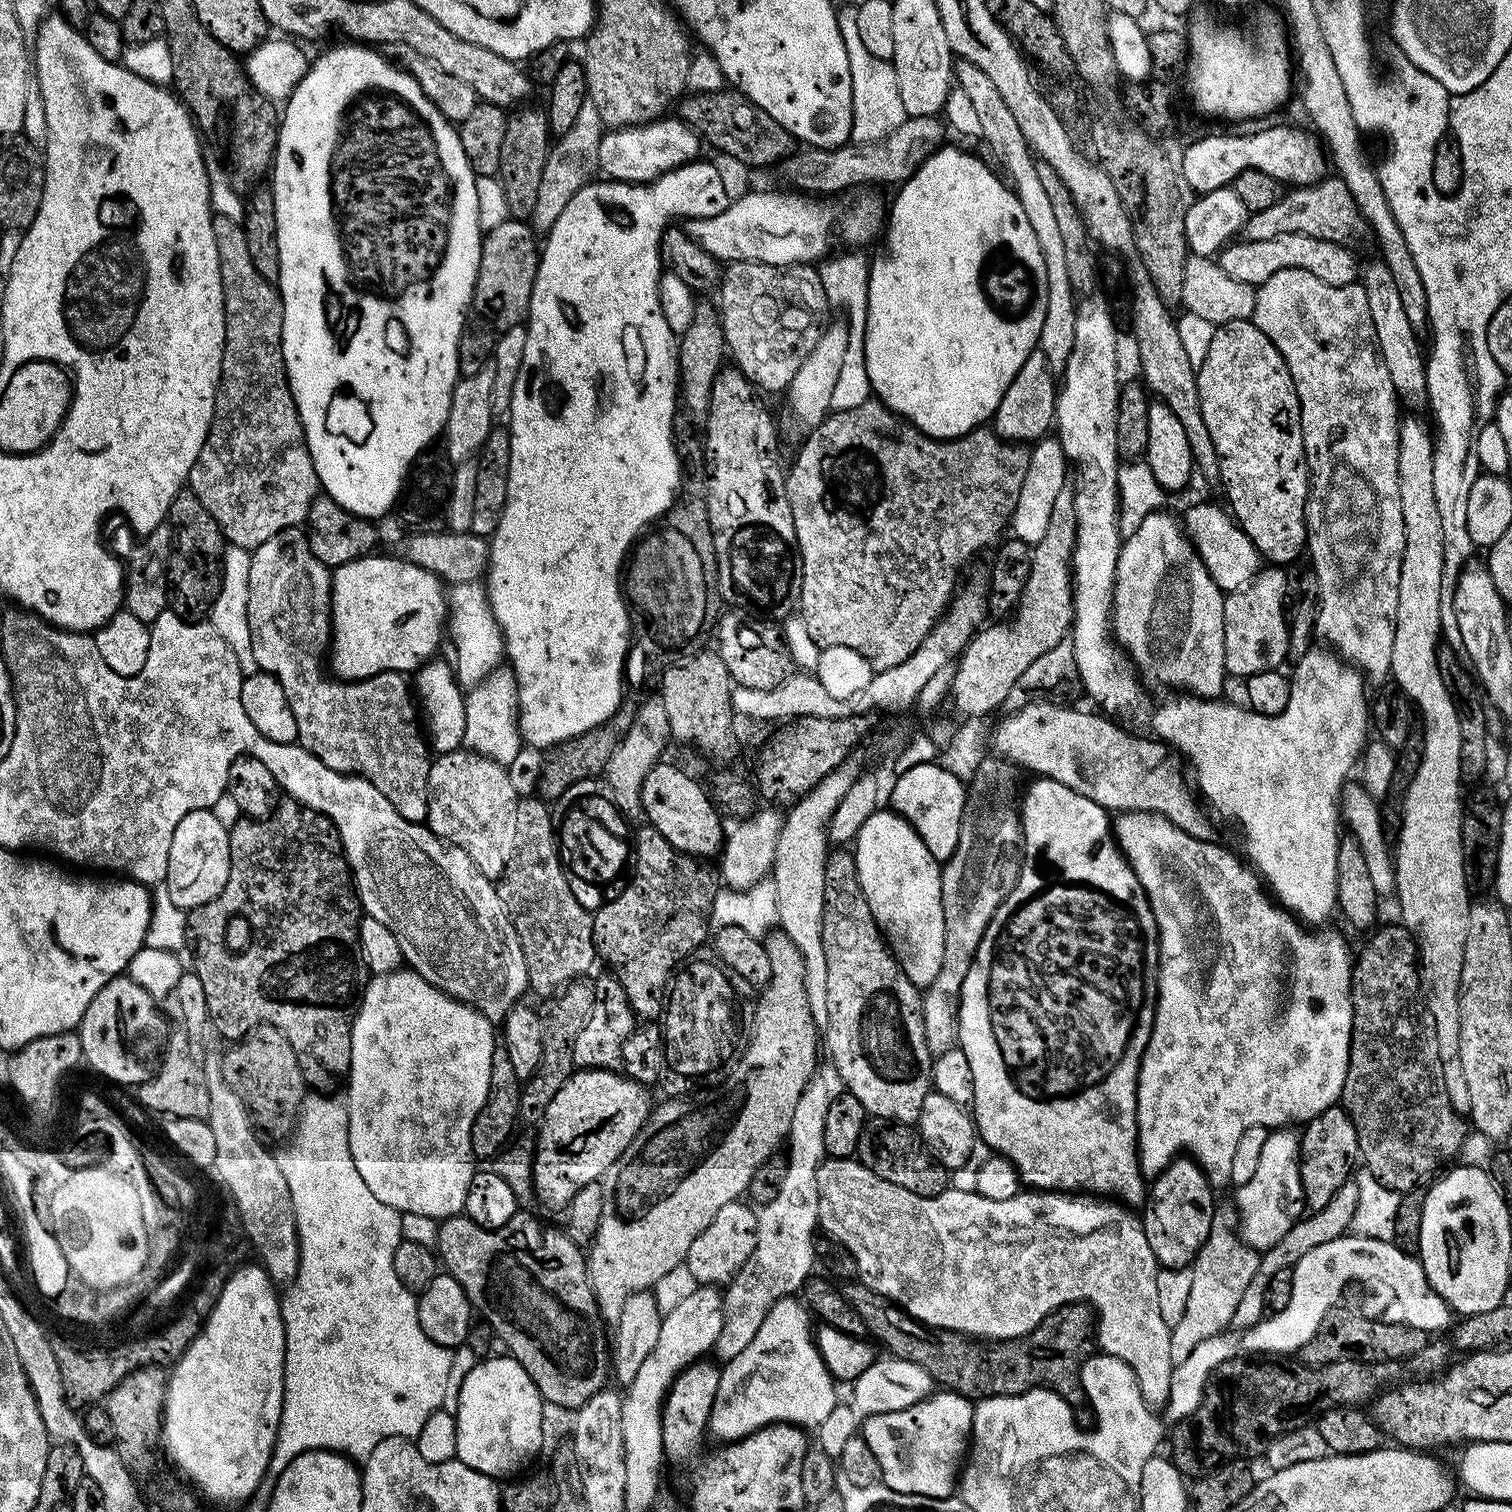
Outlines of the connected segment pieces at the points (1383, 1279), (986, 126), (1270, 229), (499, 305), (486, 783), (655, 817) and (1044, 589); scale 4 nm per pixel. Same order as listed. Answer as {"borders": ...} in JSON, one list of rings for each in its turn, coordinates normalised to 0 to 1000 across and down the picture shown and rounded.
{"borders":[[[[896,816],[886,817],[882,819],[882,821],[869,824],[869,827],[866,827],[866,829],[861,831],[854,839],[854,845],[856,856],[853,856],[853,864],[851,864],[851,866],[842,868],[833,873],[829,878],[822,879],[819,882],[820,889],[814,886],[812,882],[801,884],[792,888],[792,890],[787,893],[785,898],[776,904],[771,929],[771,934],[775,936],[776,940],[782,939],[792,933],[803,908],[808,902],[815,899],[819,892],[823,894],[836,894],[833,896],[859,895],[860,892],[864,890],[866,885],[869,885],[869,880],[872,880],[876,870],[887,862],[886,856],[894,847],[902,849],[903,853],[907,856],[907,860],[903,865],[903,869],[907,873],[935,877],[945,882],[957,882],[962,876],[960,866],[945,851],[938,833],[928,825],[923,825],[919,820]]],[[[635,38],[631,42],[631,53],[642,65],[642,69],[644,70],[645,75],[647,75],[649,84],[647,88],[647,92],[649,91],[653,95],[653,98],[659,103],[659,107],[667,113],[666,118],[671,126],[673,134],[676,134],[676,139],[679,141],[679,144],[681,144],[681,149],[687,157],[687,163],[689,165],[689,171],[692,173],[692,187],[693,187],[692,211],[689,213],[687,231],[689,234],[692,234],[693,241],[695,242],[696,247],[703,247],[705,239],[708,237],[708,231],[710,230],[713,196],[708,189],[708,183],[705,179],[705,165],[696,135],[693,132],[692,125],[689,124],[689,120],[687,118],[686,105],[679,94],[679,89],[676,89],[671,75],[668,75],[668,72],[663,65],[660,57],[657,57],[657,54],[655,54],[655,51],[651,47],[647,46],[647,44],[644,44],[644,41]]],[[[876,118],[865,124],[855,124],[850,126],[843,136],[829,140],[823,146],[821,156],[823,159],[839,159],[848,155],[861,155],[872,159],[881,159],[883,161],[891,162],[892,159],[903,153],[902,143],[891,125],[890,120],[886,118]]],[[[338,144],[319,154],[312,203],[317,206],[315,206],[317,211],[322,212],[329,218],[339,217],[349,212],[357,175],[358,165],[354,158],[356,156],[351,147]]],[[[313,496],[292,497],[286,502],[283,515],[282,546],[291,556],[308,562],[311,570],[328,583],[340,560],[343,527],[335,507]]],[[[434,505],[430,512],[427,512],[423,523],[423,532],[425,539],[429,539],[428,544],[434,548],[435,552],[443,557],[443,560],[455,566],[476,567],[480,555],[480,548],[476,546],[477,538],[469,522],[468,524],[456,511],[452,511],[448,506],[439,505]]],[[[705,320],[697,329],[692,353],[683,362],[681,382],[679,382],[679,390],[676,390],[674,399],[668,409],[649,415],[634,435],[628,464],[636,471],[636,474],[653,474],[653,471],[661,469],[665,459],[668,459],[668,454],[676,448],[678,443],[705,422],[710,410],[708,370],[712,354],[711,323]]]]}

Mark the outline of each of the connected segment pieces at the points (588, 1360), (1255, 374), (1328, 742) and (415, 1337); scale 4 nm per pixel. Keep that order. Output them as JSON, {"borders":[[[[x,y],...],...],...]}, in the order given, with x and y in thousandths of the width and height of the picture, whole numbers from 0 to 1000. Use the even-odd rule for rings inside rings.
{"borders":[[[[309,803],[303,804],[297,804],[296,807],[290,808],[290,815],[288,819],[290,823],[290,831],[297,842],[301,844],[302,847],[306,851],[310,862],[315,868],[320,868],[319,872],[323,878],[325,879],[327,884],[335,888],[336,891],[335,896],[339,897],[351,909],[353,917],[356,919],[357,923],[363,929],[368,929],[370,931],[378,931],[378,933],[384,932],[384,931],[391,925],[392,923],[396,922],[401,918],[403,913],[403,886],[397,882],[397,878],[394,875],[397,875],[398,871],[394,864],[394,855],[392,853],[392,850],[389,849],[389,835],[384,823],[379,821],[376,817],[375,814],[368,812],[359,812],[356,808],[352,804],[342,804],[341,806],[335,808],[335,811],[331,812],[319,812],[313,809]]],[[[827,211],[815,212],[805,216],[798,239],[790,245],[792,266],[798,284],[800,284],[800,290],[803,290],[803,298],[806,298],[806,319],[810,320],[814,341],[839,374],[851,374],[859,371],[865,356],[865,349],[862,347],[865,306],[862,302],[858,261],[848,234],[845,234],[843,226],[840,226]]],[[[872,428],[866,429],[860,437],[856,437],[857,442],[853,444],[853,464],[851,464],[851,470],[845,474],[835,474],[825,468],[812,466],[810,462],[775,459],[773,463],[765,467],[761,484],[764,489],[777,497],[778,495],[788,505],[793,526],[799,528],[800,533],[806,539],[815,540],[820,544],[825,571],[833,577],[841,592],[865,612],[878,612],[881,603],[883,604],[885,601],[884,579],[888,552],[886,522],[892,515],[892,510],[894,505],[896,508],[906,487],[906,460],[902,458],[903,448],[883,431]],[[849,516],[852,516],[853,525],[860,529],[853,537],[844,534],[844,521],[848,521]]],[[[204,724],[198,729],[198,737],[196,745],[192,753],[187,757],[186,762],[182,763],[184,771],[187,776],[189,776],[189,784],[192,784],[192,792],[194,795],[194,803],[196,804],[196,813],[197,813],[197,821],[198,822],[198,834],[197,835],[197,843],[193,849],[190,850],[185,860],[185,868],[188,875],[188,929],[185,936],[185,942],[183,949],[183,956],[180,960],[180,966],[177,968],[177,972],[175,979],[171,985],[173,990],[179,989],[183,978],[192,970],[194,964],[197,964],[200,960],[208,960],[216,959],[224,960],[230,964],[233,967],[240,967],[247,962],[247,956],[259,950],[275,950],[282,943],[282,938],[284,935],[292,933],[294,931],[295,925],[295,914],[298,912],[298,901],[300,892],[294,892],[290,888],[287,888],[279,880],[279,874],[276,874],[276,858],[261,843],[261,827],[265,821],[265,806],[265,802],[261,799],[255,798],[255,795],[250,795],[247,789],[242,782],[239,782],[239,776],[237,776],[237,771],[234,771],[234,766],[231,763],[231,755],[230,755],[230,731],[227,727],[222,728],[220,724]]]]}

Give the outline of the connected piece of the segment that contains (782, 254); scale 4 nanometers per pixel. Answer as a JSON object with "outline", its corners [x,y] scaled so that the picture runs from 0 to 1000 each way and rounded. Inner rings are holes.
{"outline":[[[496,127],[488,132],[486,130],[477,142],[470,144],[452,144],[450,150],[455,157],[479,175],[497,173],[515,176],[536,175],[548,167],[550,142],[544,134],[524,128]]]}

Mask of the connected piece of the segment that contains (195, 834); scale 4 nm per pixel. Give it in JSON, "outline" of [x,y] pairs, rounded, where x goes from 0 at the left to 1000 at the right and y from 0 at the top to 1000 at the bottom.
{"outline":[[[140,536],[123,538],[123,541],[120,541],[120,544],[118,544],[118,546],[115,549],[115,554],[113,555],[112,577],[110,583],[112,597],[115,597],[115,599],[122,602],[134,599],[134,597],[138,597],[142,594],[144,594],[144,591],[147,591],[151,581],[152,557],[151,556],[151,548],[147,546],[147,544]]]}

